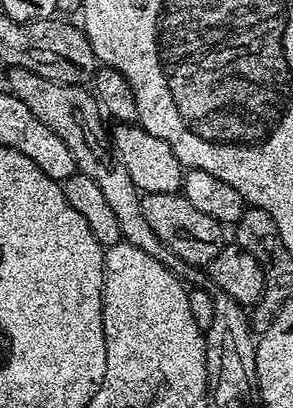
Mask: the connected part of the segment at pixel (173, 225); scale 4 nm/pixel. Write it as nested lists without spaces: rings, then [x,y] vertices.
[[[182,192],[142,194],[141,211],[149,227],[153,227],[153,235],[157,235],[157,239],[161,239],[161,243],[165,243],[165,247],[169,247],[173,255],[177,255],[188,265],[210,266],[211,261],[223,250],[224,226],[217,219],[209,219],[209,215],[197,211],[197,207],[193,207],[193,203],[189,203]]]

